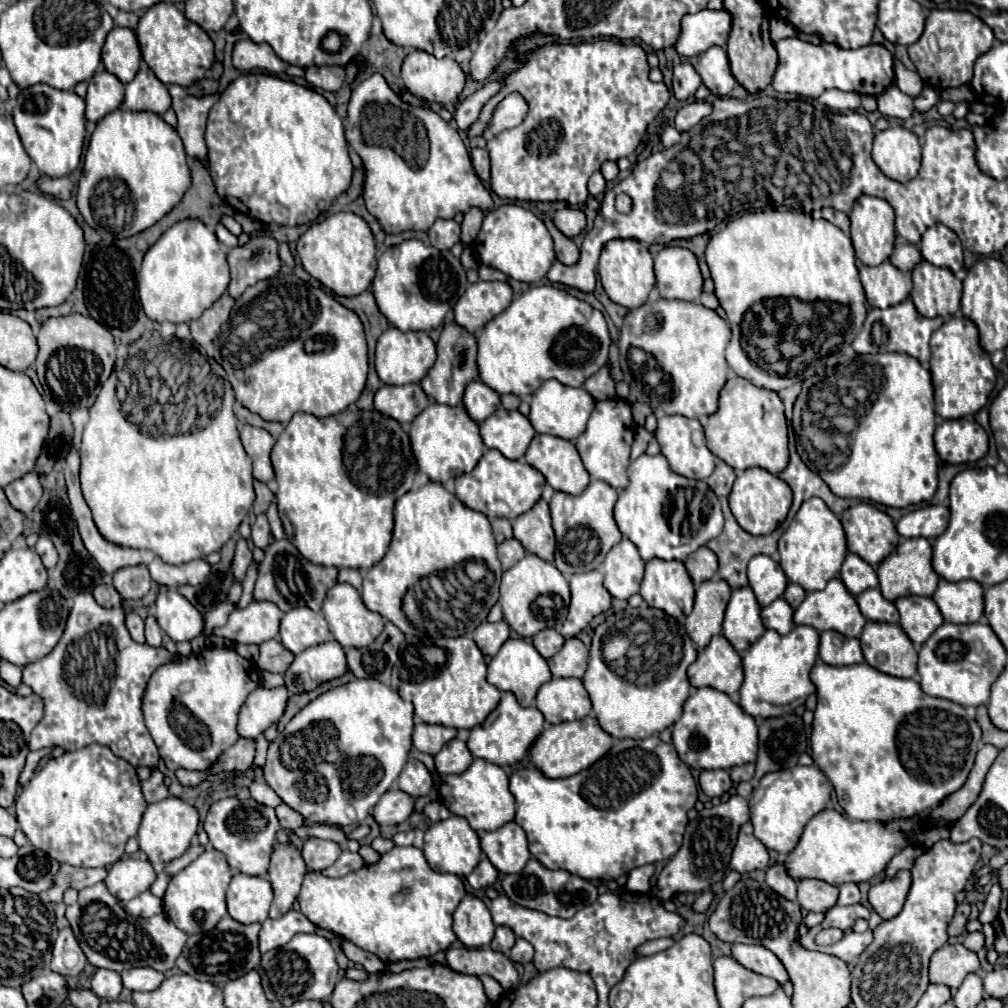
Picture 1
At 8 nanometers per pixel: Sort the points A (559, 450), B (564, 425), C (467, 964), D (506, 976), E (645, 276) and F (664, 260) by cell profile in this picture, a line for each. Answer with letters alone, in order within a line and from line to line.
A
B
C D
E
F

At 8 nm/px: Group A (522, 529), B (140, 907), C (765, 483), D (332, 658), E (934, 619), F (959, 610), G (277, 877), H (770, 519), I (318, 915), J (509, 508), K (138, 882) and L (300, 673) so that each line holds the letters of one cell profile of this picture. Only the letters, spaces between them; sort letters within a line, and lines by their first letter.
A
B
C H
D L
E
F
G
I
J
K

